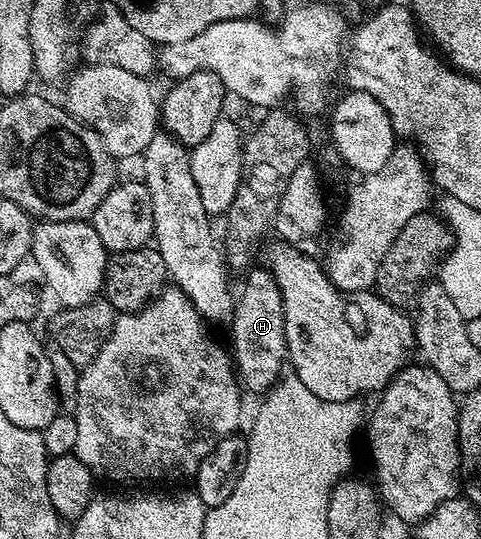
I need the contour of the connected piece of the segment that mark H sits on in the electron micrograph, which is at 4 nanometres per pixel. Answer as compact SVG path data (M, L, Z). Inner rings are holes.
M255 266L246 273L247 285L243 288L243 293L238 293L237 299L233 304L233 311L229 321L231 328L231 345L233 351L233 362L237 367L238 377L244 389L258 394L266 394L279 383L284 375L285 361L287 360L287 343L285 342L285 306L281 290L275 281L275 275L268 272L262 266Z

